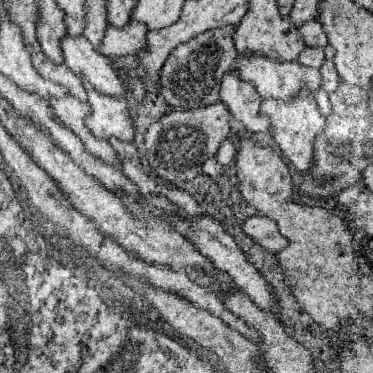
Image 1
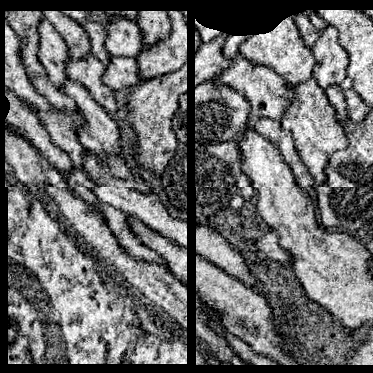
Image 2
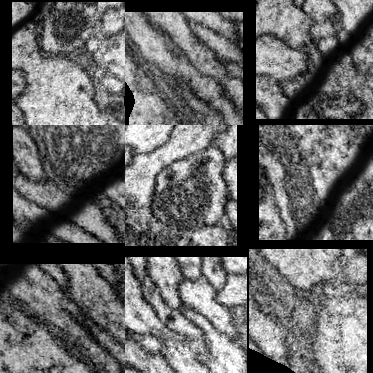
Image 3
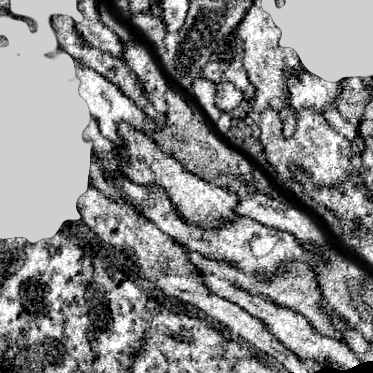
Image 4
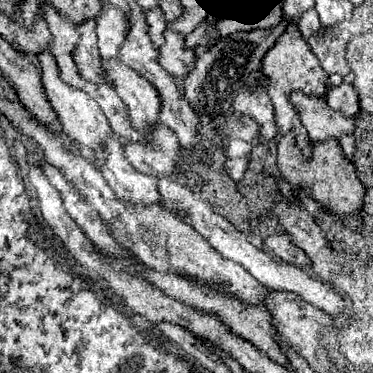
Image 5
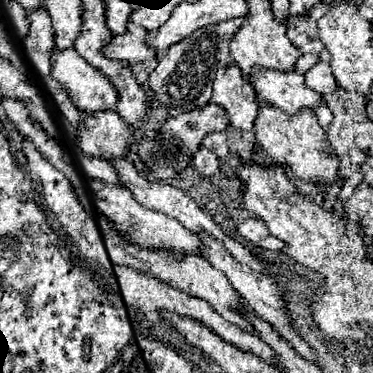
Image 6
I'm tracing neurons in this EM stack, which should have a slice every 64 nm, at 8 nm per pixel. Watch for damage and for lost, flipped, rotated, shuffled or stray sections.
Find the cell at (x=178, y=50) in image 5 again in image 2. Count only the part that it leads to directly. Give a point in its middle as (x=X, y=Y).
(x=122, y=73)

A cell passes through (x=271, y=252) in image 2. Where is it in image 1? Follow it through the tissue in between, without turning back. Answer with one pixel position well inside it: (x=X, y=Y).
(x=264, y=231)

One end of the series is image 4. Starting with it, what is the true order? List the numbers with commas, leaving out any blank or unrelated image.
4, 5, 6, 1, 3, 2

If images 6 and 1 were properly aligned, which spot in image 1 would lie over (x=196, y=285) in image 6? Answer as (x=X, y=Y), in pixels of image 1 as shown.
(x=204, y=282)

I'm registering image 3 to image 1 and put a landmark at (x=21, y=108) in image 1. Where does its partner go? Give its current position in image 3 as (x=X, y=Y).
(x=154, y=366)

